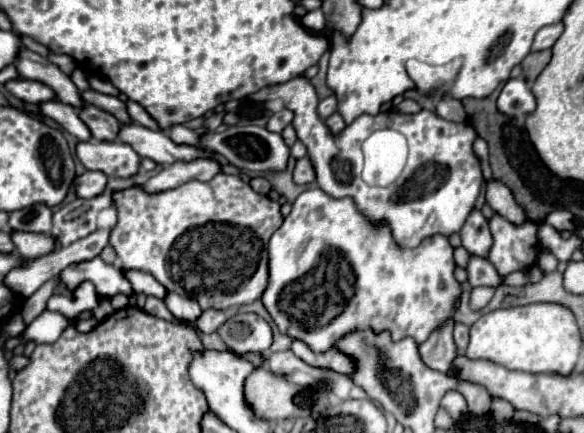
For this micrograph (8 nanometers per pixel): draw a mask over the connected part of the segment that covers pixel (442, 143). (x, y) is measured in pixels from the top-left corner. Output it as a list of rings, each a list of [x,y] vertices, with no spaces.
[[[303,74],[281,86],[277,84],[267,86],[255,92],[251,98],[257,102],[281,98],[285,102],[285,108],[293,110],[295,114],[291,124],[297,132],[297,138],[307,146],[307,156],[315,168],[315,184],[333,198],[345,198],[345,196],[353,198],[357,208],[369,220],[387,222],[393,230],[395,242],[401,248],[415,248],[433,234],[443,234],[443,236],[459,234],[465,220],[473,212],[477,196],[483,186],[483,172],[481,172],[481,160],[473,152],[477,132],[469,122],[447,122],[439,118],[435,112],[425,108],[417,114],[387,110],[387,112],[379,112],[377,116],[363,114],[343,132],[333,134],[317,114],[319,98],[315,86]]]

